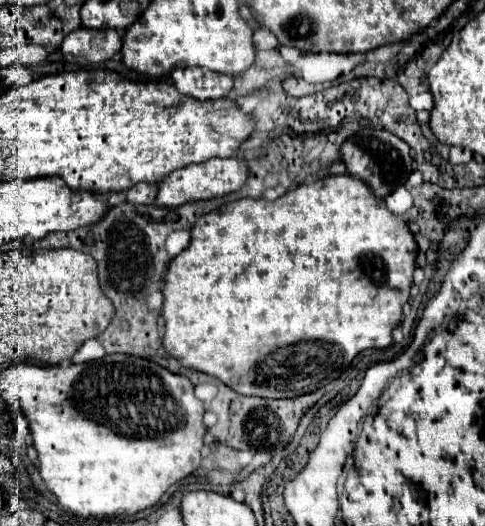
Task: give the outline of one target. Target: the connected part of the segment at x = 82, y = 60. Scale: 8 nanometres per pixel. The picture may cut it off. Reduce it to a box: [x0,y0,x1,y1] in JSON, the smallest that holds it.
[60,29,120,65]

